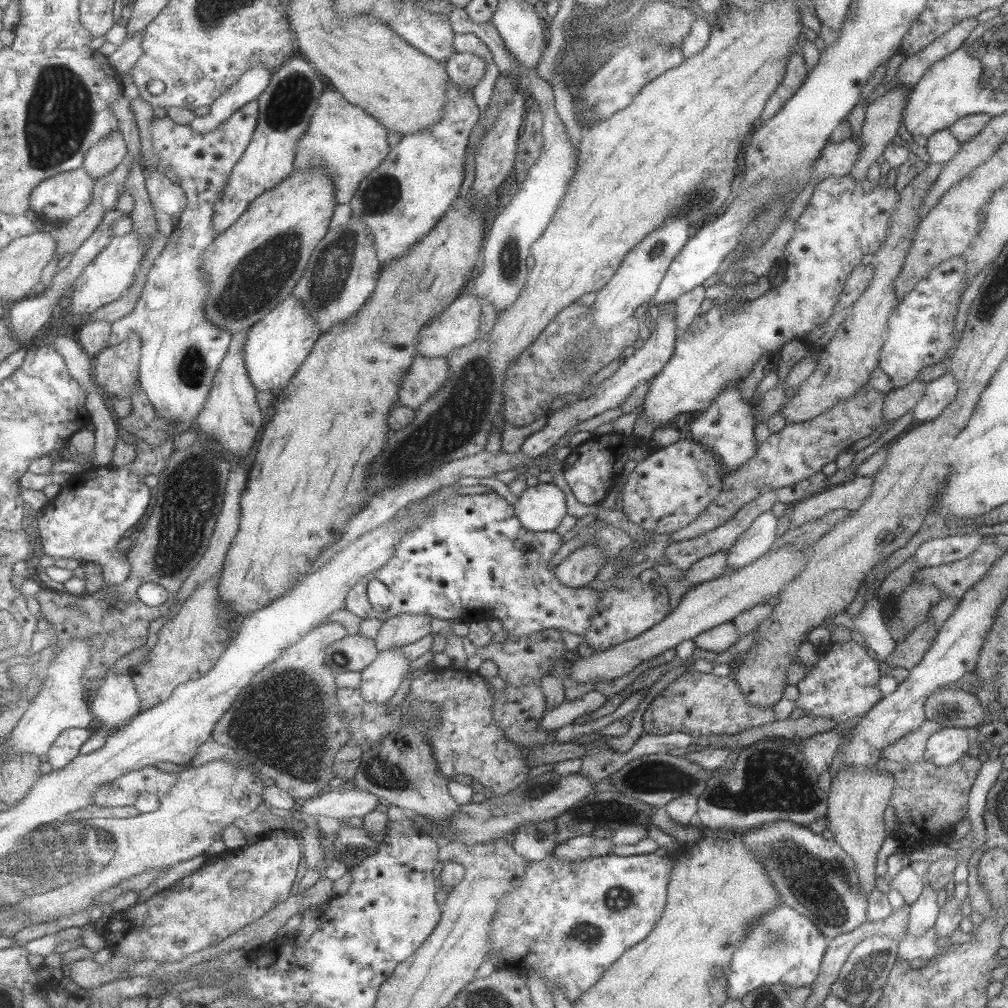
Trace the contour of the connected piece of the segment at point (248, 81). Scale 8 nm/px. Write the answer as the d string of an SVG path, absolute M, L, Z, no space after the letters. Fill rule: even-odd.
M258 65L246 72L221 99L211 107L207 115L199 116L191 122L192 127L200 133L208 133L220 128L222 123L234 116L236 112L259 100L271 86L275 72L268 65Z

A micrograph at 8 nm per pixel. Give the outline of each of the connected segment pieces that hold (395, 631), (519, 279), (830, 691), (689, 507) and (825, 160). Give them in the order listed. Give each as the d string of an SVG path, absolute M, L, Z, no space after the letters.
M406 614L389 618L385 621L382 632L378 637L379 649L390 650L392 646L405 647L414 644L432 632L432 619L430 614Z
M454 7L452 15L453 28L457 34L478 34L486 41L486 44L494 51L495 62L503 74L516 74L518 76L518 87L520 92L531 92L536 104L540 105L546 114L544 134L546 134L546 145L542 157L538 163L530 169L530 177L522 183L522 187L514 194L512 200L499 213L493 228L490 231L485 249L483 250L483 261L485 264L483 273L476 279L473 293L481 300L488 299L494 301L498 314L510 309L526 289L530 275L532 274L534 246L536 241L548 231L548 226L552 224L558 208L562 206L568 188L572 180L578 174L580 166L580 156L576 153L576 145L572 141L572 135L568 131L568 125L558 114L556 108L556 94L552 82L540 77L537 69L520 65L514 52L508 49L508 43L504 36L497 30L497 26L492 23L480 24L472 19L467 8Z
M850 639L844 642L831 642L826 647L826 654L819 651L820 658L813 669L797 684L799 696L795 700L795 706L802 709L806 716L832 718L836 725L843 725L848 719L864 717L872 708L883 700L884 694L880 691L878 682L882 678L880 662L871 655L860 643Z
M692 439L680 440L653 451L626 476L628 482L620 489L621 512L648 533L673 533L694 521L720 495L723 474L710 450Z
M853 136L851 138L846 138L842 142L831 141L822 148L822 154L820 158L814 162L812 166L812 176L810 180L826 174L826 176L844 176L849 174L852 165L856 163L858 155L860 155L860 149L862 149L861 138L855 139Z

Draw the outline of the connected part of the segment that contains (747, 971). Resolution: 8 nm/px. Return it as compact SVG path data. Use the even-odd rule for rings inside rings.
M778 906L776 910L772 910L772 912L768 912L768 914L764 914L758 922L753 922L751 928L747 932L748 936L742 940L740 946L736 948L734 955L732 956L732 962L729 965L730 969L725 977L726 980L726 993L728 994L729 1000L740 1001L746 994L752 992L756 988L759 988L763 985L774 985L774 984L784 984L794 987L802 987L802 986L812 986L812 984L817 980L818 974L820 973L821 963L823 957L825 956L826 950L829 946L828 938L824 937L822 932L816 927L816 924L813 924L808 918L804 918L800 912L796 912L794 908L788 908L788 906Z

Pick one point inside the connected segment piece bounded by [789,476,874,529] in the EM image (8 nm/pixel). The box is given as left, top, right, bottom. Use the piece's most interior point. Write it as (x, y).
(851, 495)

